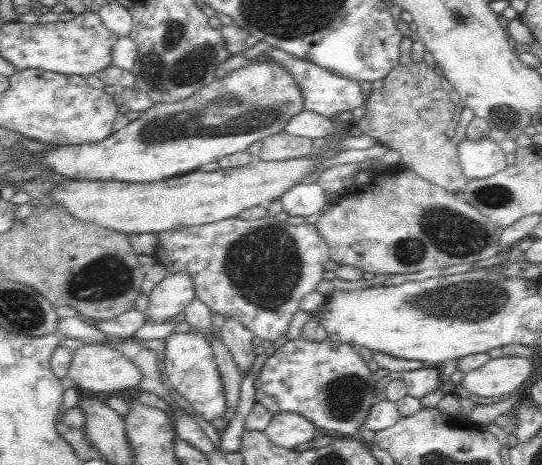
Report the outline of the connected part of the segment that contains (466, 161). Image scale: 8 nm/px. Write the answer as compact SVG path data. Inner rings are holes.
M465 136L457 146L459 165L468 180L491 177L507 167L506 153L490 137L471 140Z

